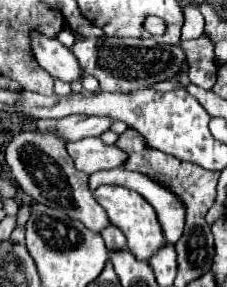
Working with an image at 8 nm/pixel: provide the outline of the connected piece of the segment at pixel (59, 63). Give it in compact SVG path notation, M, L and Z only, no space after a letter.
M31 30L29 38L31 38L31 50L33 50L37 64L43 70L47 70L51 76L61 78L65 82L73 82L83 74L71 50L59 44L55 38L49 38L37 30Z

